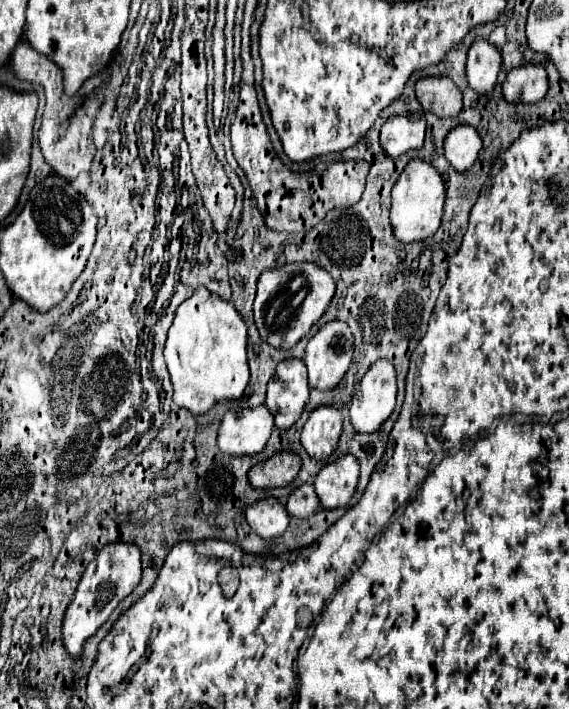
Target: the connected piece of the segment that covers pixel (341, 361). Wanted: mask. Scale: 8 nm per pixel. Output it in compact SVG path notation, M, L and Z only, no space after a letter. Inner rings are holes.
M328 321L308 341L304 363L312 389L330 391L346 375L354 353L354 337L344 321Z

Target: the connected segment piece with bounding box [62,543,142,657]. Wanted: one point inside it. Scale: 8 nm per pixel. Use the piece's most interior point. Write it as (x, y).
(116, 571)

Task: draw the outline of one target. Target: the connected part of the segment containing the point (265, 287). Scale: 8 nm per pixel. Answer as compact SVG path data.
M296 261L262 271L258 277L258 291L254 299L254 321L260 337L266 343L282 349L296 345L322 317L334 297L334 289L336 285L334 279L330 279L330 273L316 263Z

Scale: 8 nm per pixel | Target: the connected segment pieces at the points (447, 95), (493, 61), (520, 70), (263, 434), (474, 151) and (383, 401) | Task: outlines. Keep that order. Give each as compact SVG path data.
M424 77L416 81L416 97L424 111L438 117L458 115L462 109L462 93L448 77Z
M476 37L468 49L468 63L466 63L466 77L470 87L478 93L492 91L500 65L502 65L500 49L494 47L488 39Z
M518 65L506 73L502 81L508 103L536 103L548 91L548 75L544 65Z
M266 405L226 411L218 429L218 447L234 455L258 455L270 439L274 417Z
M456 125L444 139L444 155L456 171L466 171L474 165L482 139L472 125Z
M388 359L372 363L352 395L350 419L354 429L376 431L390 417L396 405L396 391L394 365Z

